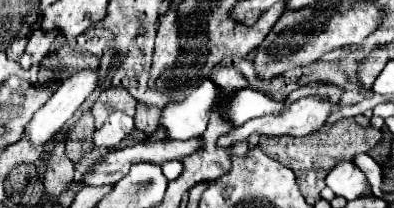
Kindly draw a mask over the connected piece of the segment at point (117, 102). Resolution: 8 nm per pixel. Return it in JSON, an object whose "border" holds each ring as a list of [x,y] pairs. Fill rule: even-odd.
{"border":[[[109,87],[109,89],[105,89],[99,95],[95,105],[91,107],[91,113],[95,117],[95,127],[99,129],[113,111],[123,111],[123,113],[133,117],[135,115],[135,107],[137,107],[137,101],[129,95],[127,89],[123,89],[123,87]]]}

